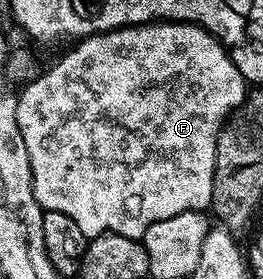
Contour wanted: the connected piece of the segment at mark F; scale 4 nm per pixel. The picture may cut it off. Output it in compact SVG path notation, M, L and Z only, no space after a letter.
M154 21L148 25L128 25L106 33L82 37L70 53L65 53L49 70L38 72L34 81L28 82L17 97L17 122L23 135L23 147L27 147L27 159L31 163L33 194L46 213L59 211L75 219L79 231L86 239L104 233L118 233L138 239L144 238L147 227L159 219L169 219L183 211L208 210L212 203L212 181L216 171L216 143L222 126L231 114L247 100L245 76L235 67L230 50L202 25L188 25L186 21Z

